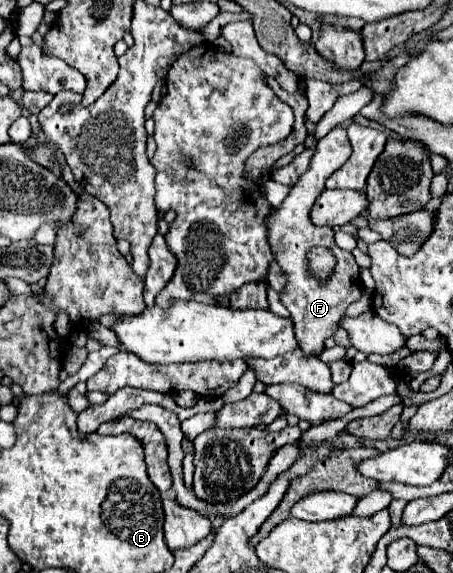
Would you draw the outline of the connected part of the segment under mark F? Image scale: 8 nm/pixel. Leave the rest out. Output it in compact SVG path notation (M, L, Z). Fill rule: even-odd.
M342 128L330 130L316 144L316 152L312 156L312 164L310 164L308 172L304 172L304 176L300 176L300 180L290 188L284 204L274 208L272 214L268 214L268 220L264 220L264 224L268 228L268 244L272 248L276 262L282 268L282 274L286 276L286 288L280 294L280 302L290 312L290 318L294 324L294 336L304 354L316 354L316 356L322 354L324 340L334 336L344 310L352 302L360 300L360 296L364 292L364 286L360 280L360 270L354 262L354 256L346 250L340 250L334 244L332 230L326 230L324 226L314 226L308 218L308 212L310 212L316 196L324 190L326 178L348 160L350 152L352 152L352 148L348 144L346 130L342 130ZM318 244L330 248L338 260L336 270L332 272L332 282L328 282L328 286L316 286L316 282L308 276L306 250L312 246L318 246Z

